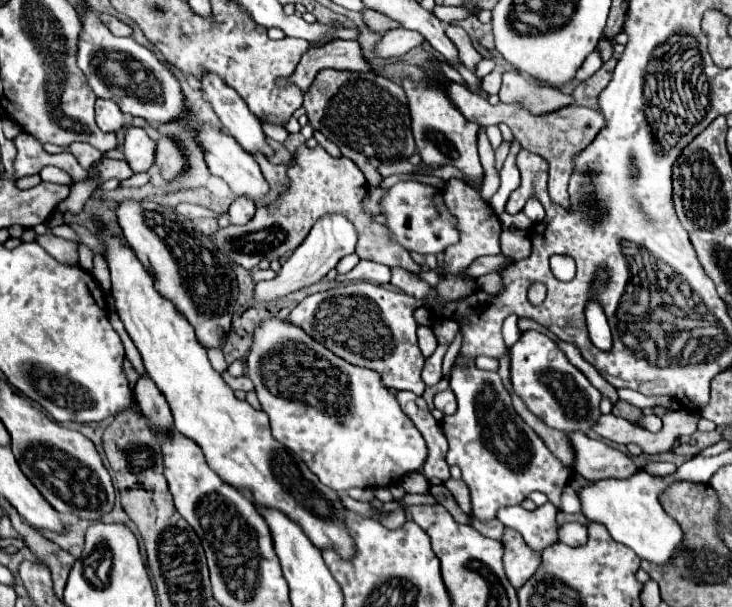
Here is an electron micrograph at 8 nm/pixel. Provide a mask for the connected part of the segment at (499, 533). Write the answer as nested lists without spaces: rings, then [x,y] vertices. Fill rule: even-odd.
[[[471,519],[469,525],[473,525],[477,531],[483,531],[483,535],[489,535],[493,539],[501,539],[505,533],[505,525],[499,519],[491,519],[489,523],[481,523],[481,521]]]

